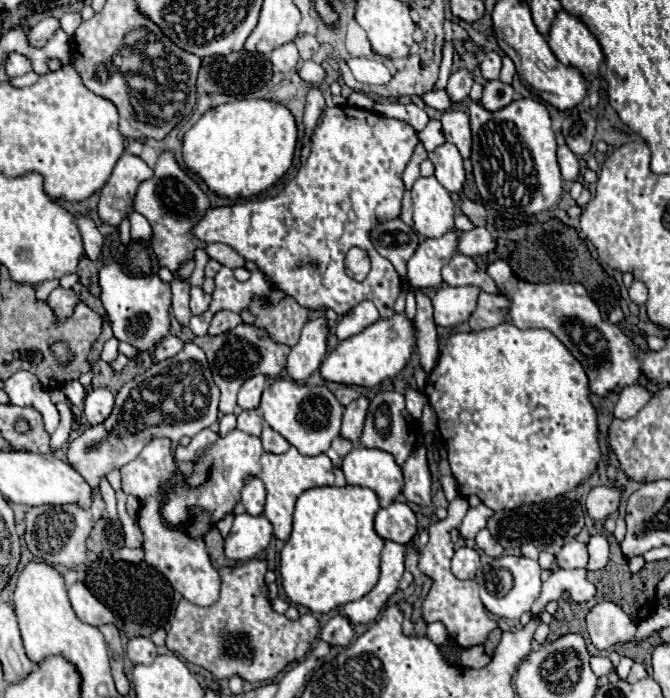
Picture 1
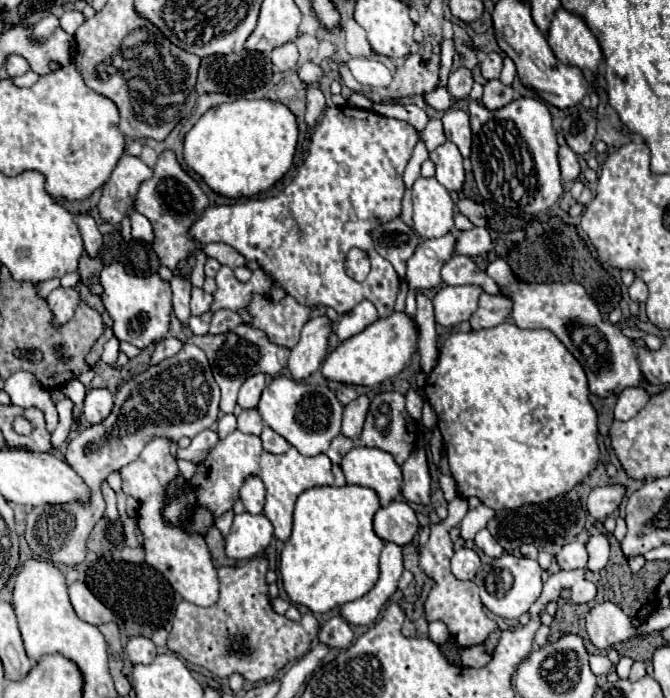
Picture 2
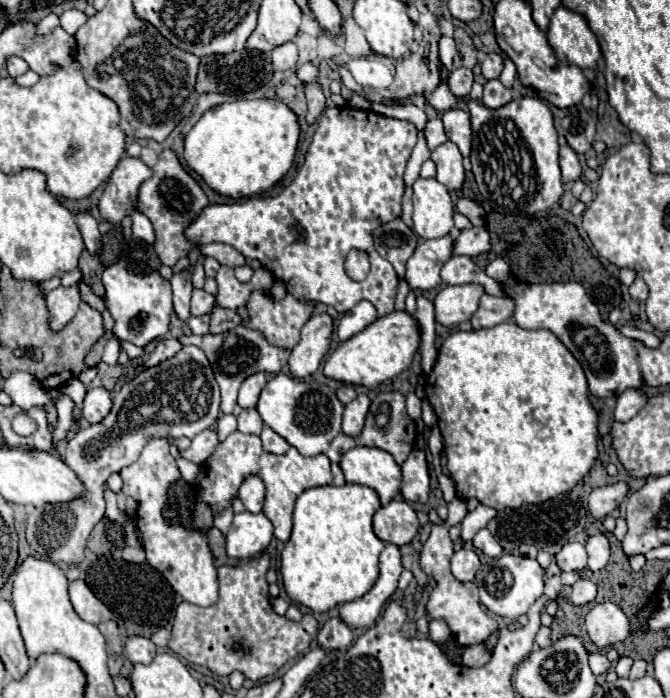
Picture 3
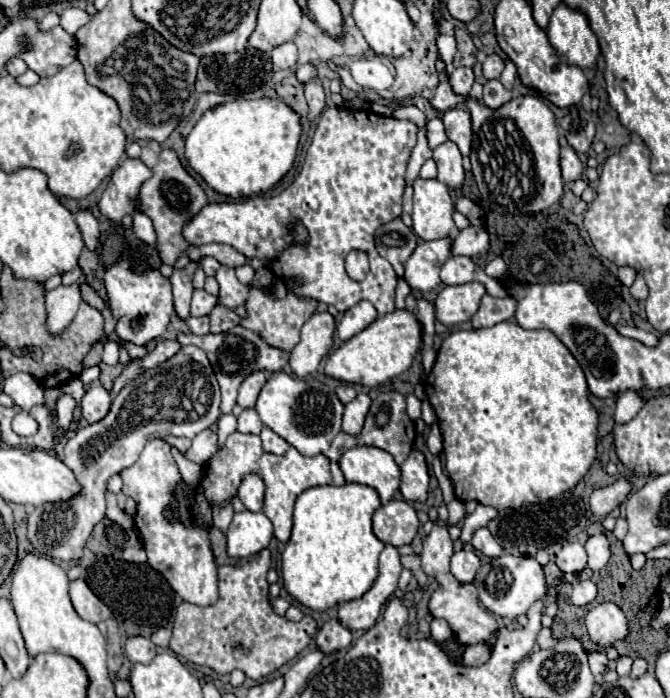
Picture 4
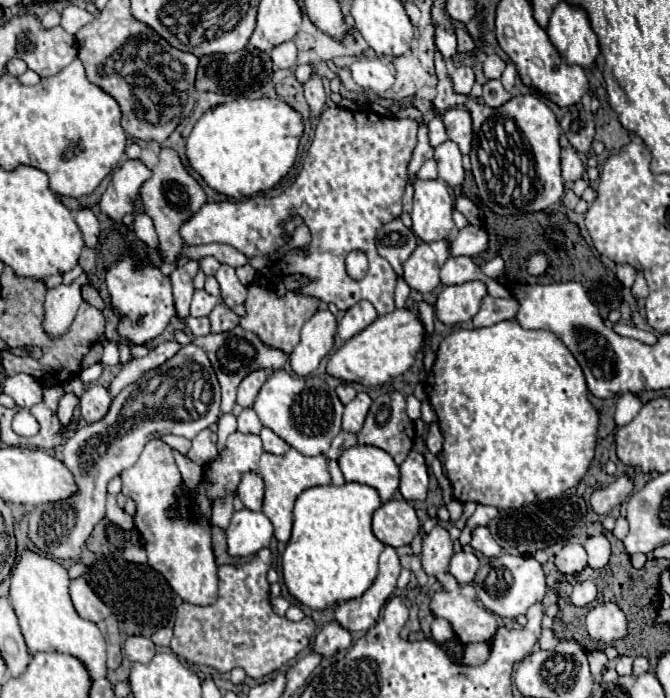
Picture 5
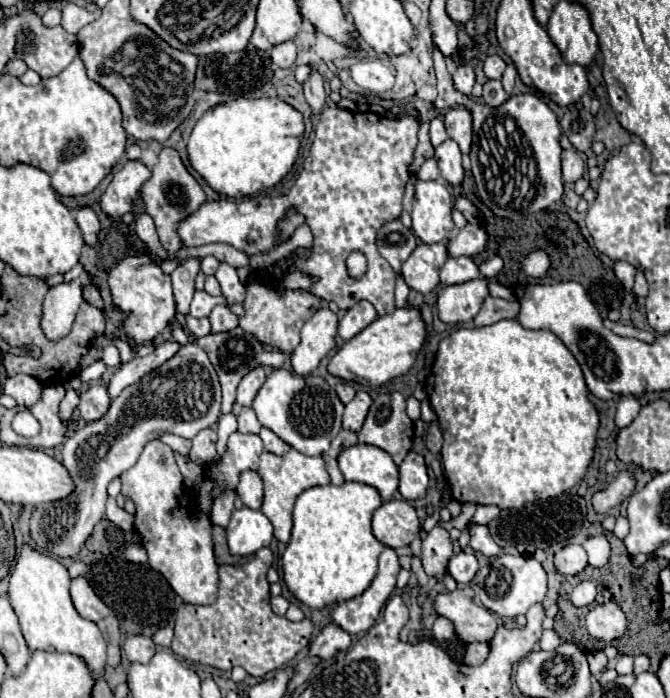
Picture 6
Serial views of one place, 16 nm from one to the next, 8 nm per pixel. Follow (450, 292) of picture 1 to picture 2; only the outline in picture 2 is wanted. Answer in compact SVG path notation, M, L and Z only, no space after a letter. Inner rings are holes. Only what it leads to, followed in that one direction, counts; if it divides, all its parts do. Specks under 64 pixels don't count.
M444 286L434 296L434 314L436 322L442 326L456 326L470 320L478 308L478 298L482 294L480 286Z

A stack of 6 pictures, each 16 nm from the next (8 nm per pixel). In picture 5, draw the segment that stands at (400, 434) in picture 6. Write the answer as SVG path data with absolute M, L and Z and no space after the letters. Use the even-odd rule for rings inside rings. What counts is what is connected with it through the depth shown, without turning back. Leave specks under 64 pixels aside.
M400 392L380 394L358 432L358 444L370 444L386 450L396 464L408 456L414 440L414 422L406 414L406 398Z

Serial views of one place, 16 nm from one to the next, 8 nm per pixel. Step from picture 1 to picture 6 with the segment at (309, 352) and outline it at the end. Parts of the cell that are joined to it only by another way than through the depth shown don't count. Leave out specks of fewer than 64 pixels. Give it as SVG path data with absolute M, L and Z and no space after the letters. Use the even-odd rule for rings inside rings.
M320 308L302 328L302 342L292 354L292 368L306 376L314 372L320 360L336 346L338 316L330 308Z

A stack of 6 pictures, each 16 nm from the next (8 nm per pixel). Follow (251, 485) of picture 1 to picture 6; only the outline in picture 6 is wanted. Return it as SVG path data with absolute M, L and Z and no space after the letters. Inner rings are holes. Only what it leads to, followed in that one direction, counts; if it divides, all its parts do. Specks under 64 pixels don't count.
M254 470L242 472L236 492L242 498L244 506L258 510L262 504L262 478L258 476L258 472L254 472Z

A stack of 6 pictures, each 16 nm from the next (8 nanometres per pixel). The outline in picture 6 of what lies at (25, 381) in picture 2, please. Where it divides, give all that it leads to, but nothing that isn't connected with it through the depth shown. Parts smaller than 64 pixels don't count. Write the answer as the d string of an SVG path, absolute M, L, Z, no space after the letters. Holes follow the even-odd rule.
M16 374L6 380L3 393L18 400L20 406L30 408L32 404L36 404L36 400L40 400L42 390L40 390L40 382L36 378L28 376L28 374Z

